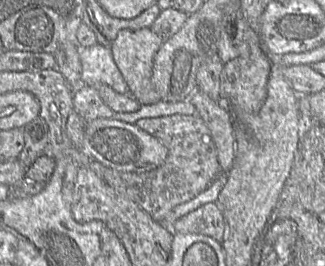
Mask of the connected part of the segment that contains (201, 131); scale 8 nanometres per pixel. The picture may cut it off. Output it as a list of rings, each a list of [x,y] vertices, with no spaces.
[[[173,114],[157,118],[143,118],[137,127],[157,138],[167,149],[162,165],[147,172],[123,172],[107,167],[95,160],[88,166],[116,191],[135,202],[155,221],[165,223],[168,214],[178,205],[203,192],[220,175],[217,149],[208,126],[198,115]]]

